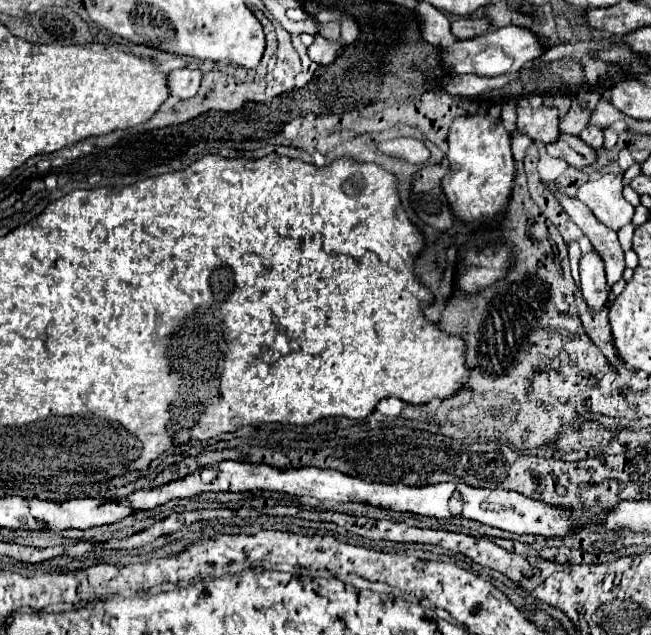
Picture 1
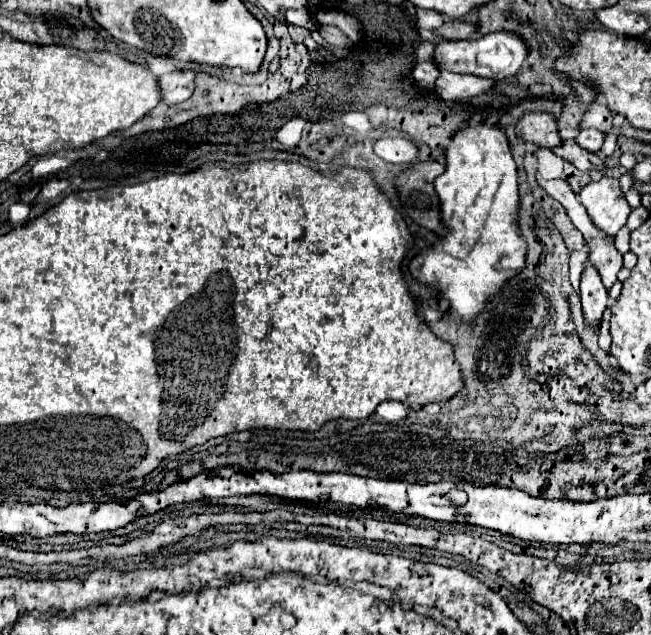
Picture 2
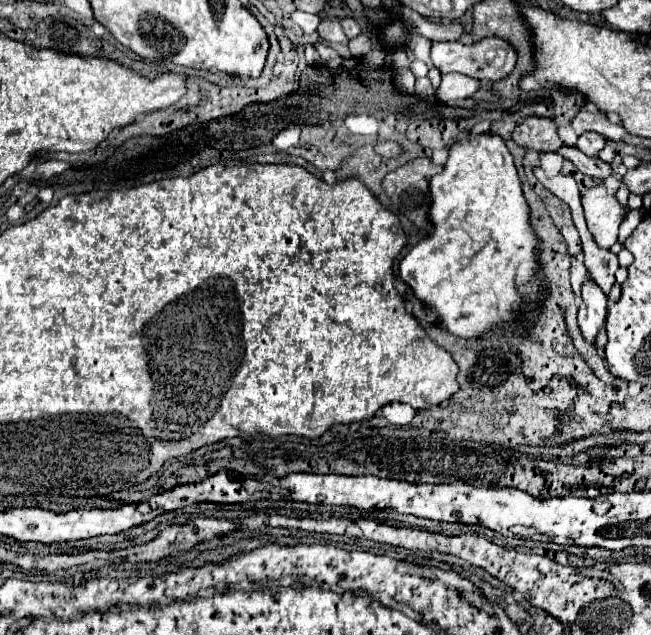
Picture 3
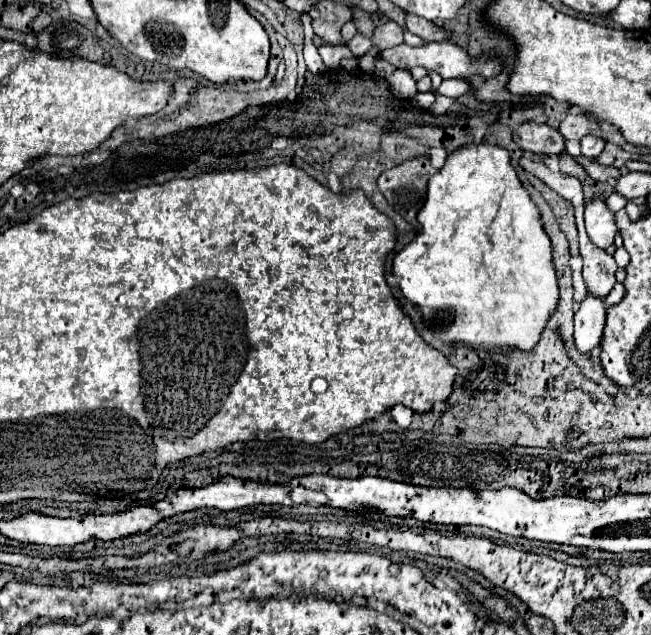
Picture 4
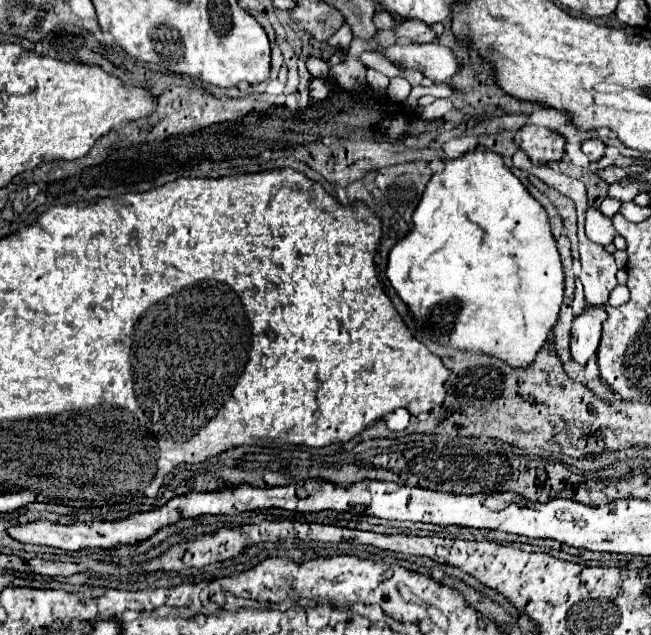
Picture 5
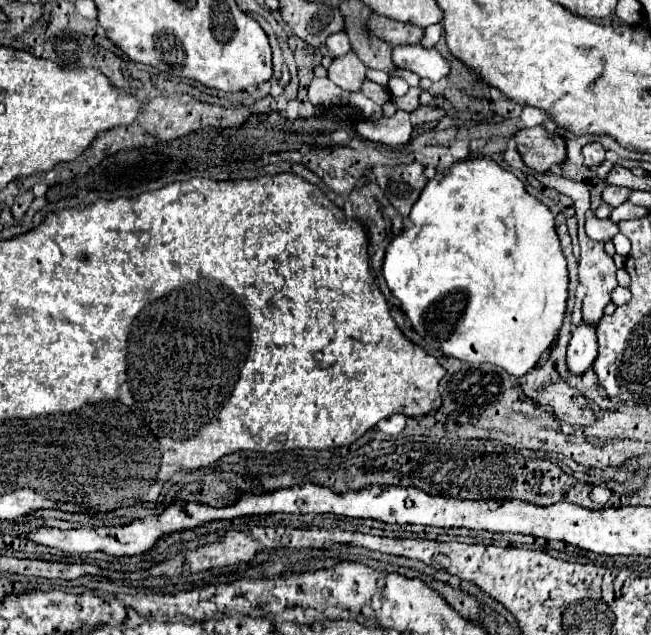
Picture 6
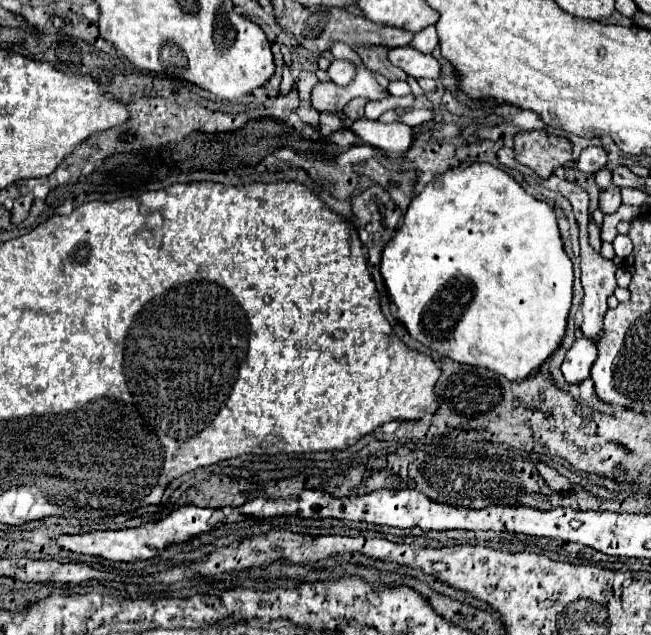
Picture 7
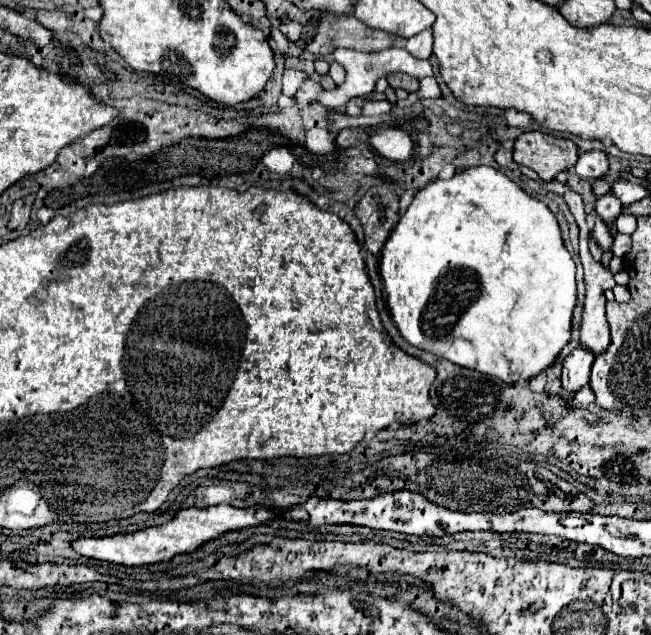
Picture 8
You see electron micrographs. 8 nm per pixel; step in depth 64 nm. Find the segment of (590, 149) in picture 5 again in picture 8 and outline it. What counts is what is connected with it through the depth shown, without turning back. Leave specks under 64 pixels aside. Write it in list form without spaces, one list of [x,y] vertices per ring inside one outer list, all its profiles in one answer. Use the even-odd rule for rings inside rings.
[[[602,150],[580,152],[574,172],[584,180],[596,180],[608,174],[608,156]]]

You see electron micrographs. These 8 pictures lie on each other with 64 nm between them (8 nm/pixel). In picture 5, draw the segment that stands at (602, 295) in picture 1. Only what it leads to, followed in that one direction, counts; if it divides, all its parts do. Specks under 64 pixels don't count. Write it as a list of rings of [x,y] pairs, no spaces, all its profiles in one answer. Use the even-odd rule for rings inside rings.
[[[584,308],[580,316],[572,322],[572,342],[570,352],[578,364],[586,364],[598,350],[602,336],[602,324],[607,318],[605,308]]]

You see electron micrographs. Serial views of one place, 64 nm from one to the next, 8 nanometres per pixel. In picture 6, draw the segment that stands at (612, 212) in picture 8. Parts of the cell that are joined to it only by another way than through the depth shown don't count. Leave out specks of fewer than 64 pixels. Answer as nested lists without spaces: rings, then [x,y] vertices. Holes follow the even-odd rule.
[[[606,186],[606,190],[602,192],[602,200],[608,202],[610,206],[620,206],[622,202],[628,200],[628,194],[632,190],[630,188],[620,188],[620,186]]]

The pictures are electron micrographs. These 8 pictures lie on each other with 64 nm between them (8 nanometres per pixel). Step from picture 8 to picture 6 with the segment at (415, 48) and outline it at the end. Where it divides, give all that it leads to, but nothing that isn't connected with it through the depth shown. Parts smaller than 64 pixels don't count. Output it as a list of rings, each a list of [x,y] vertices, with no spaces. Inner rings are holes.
[[[434,24],[434,26],[428,26],[426,28],[426,34],[424,34],[424,44],[422,46],[426,46],[426,48],[430,48],[430,46],[434,46],[438,40],[440,40],[440,36],[442,36],[442,26],[440,24]]]

